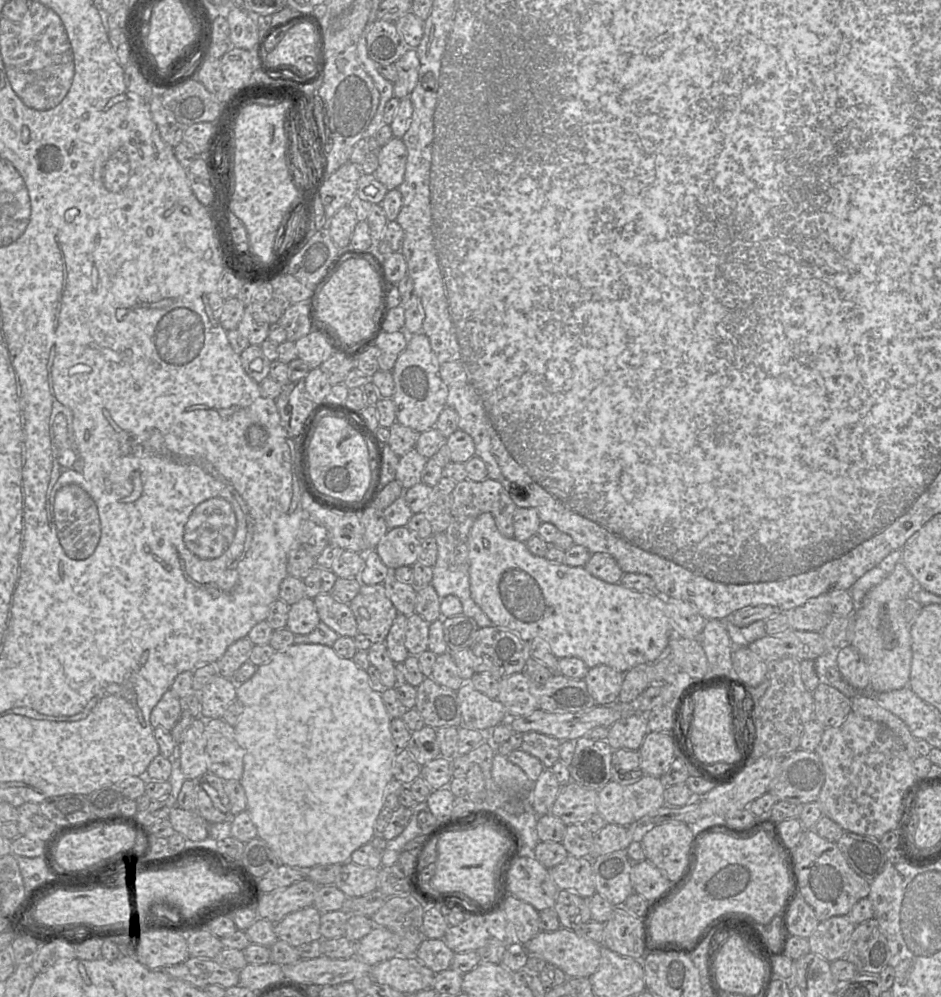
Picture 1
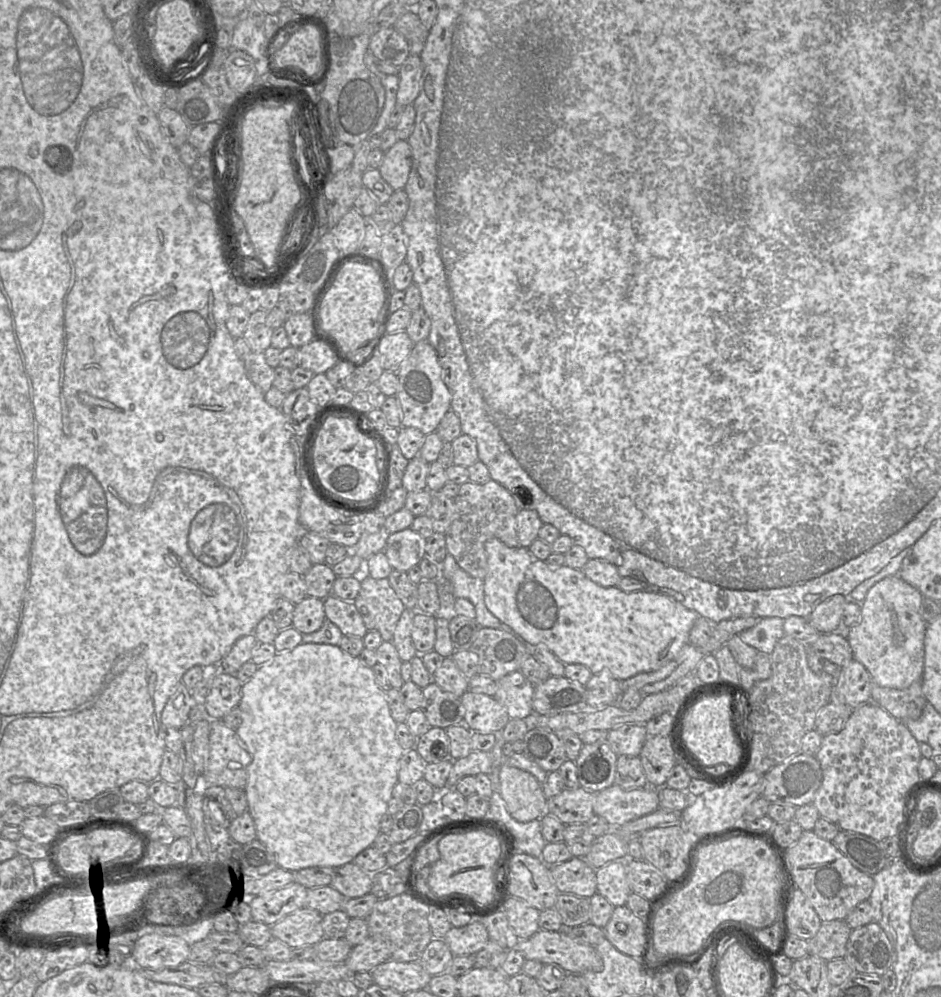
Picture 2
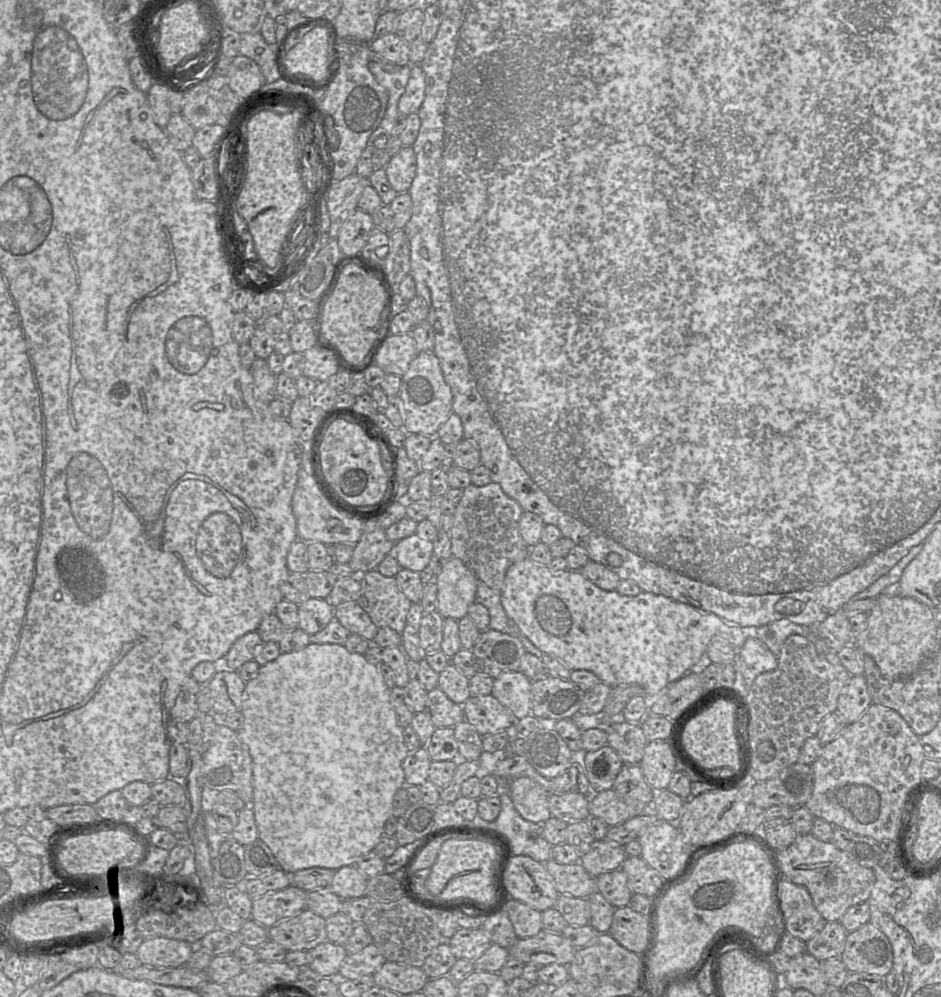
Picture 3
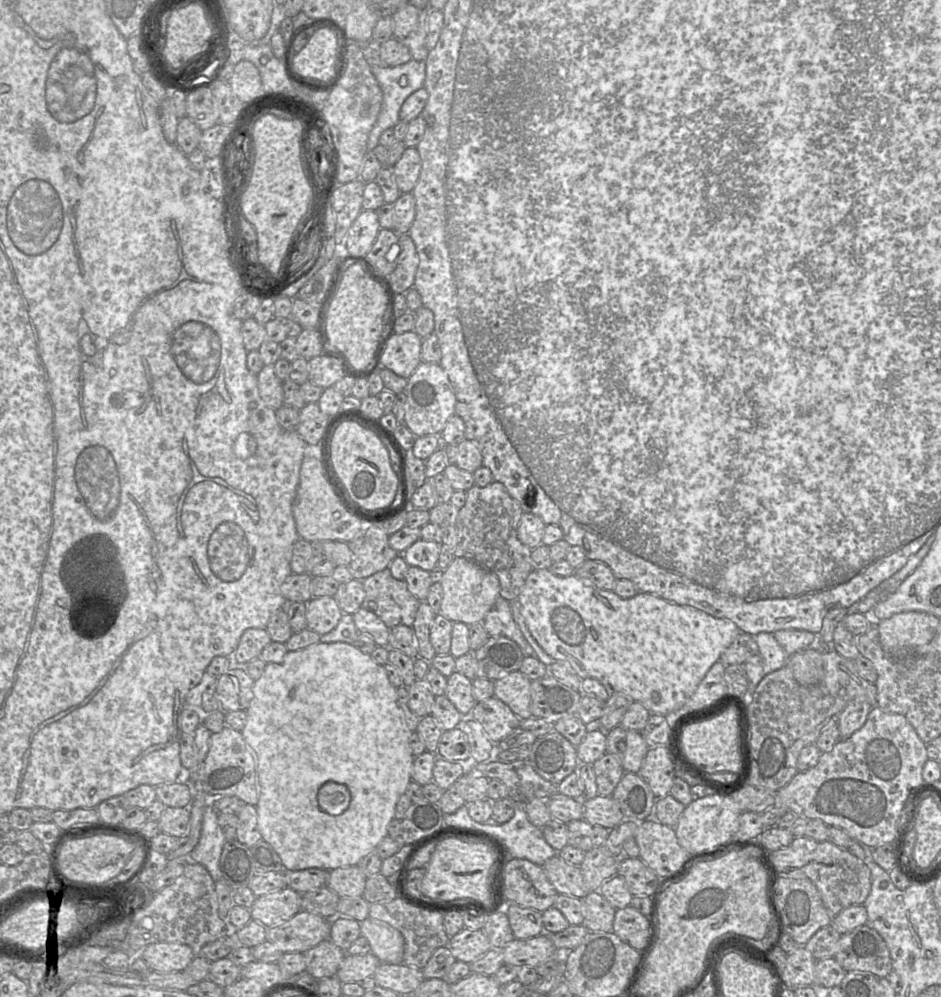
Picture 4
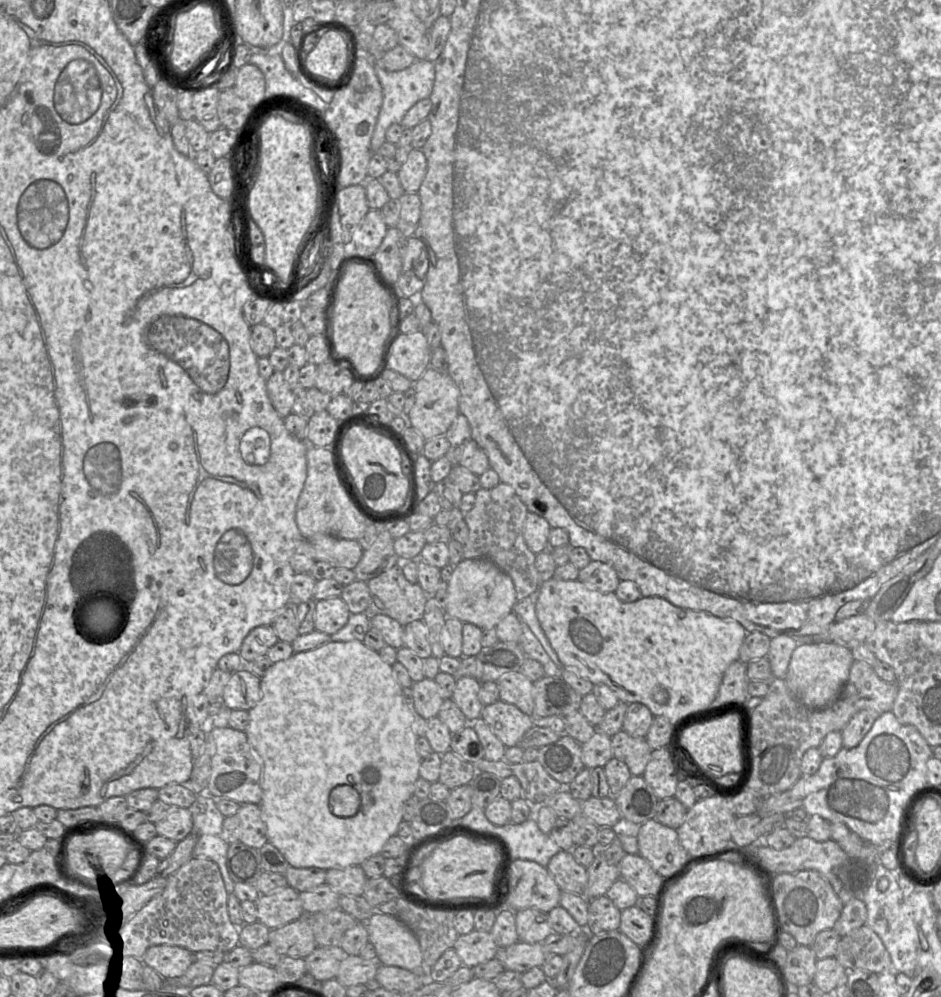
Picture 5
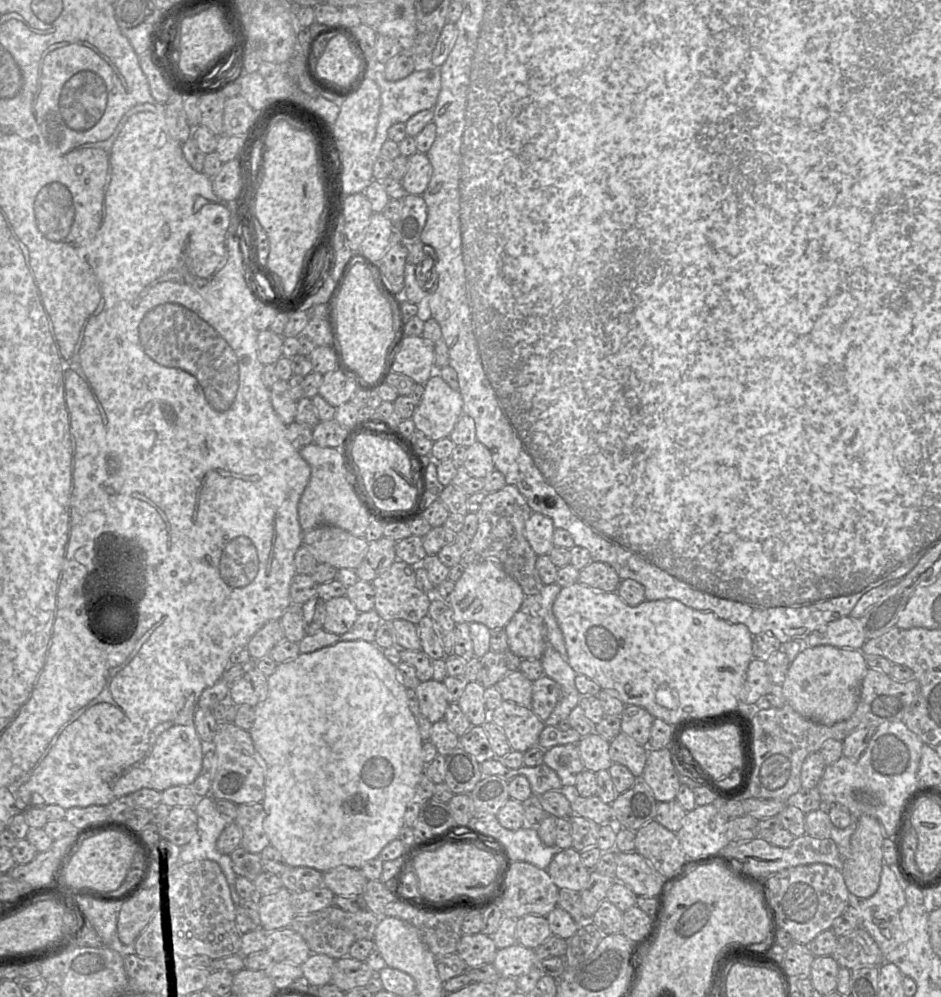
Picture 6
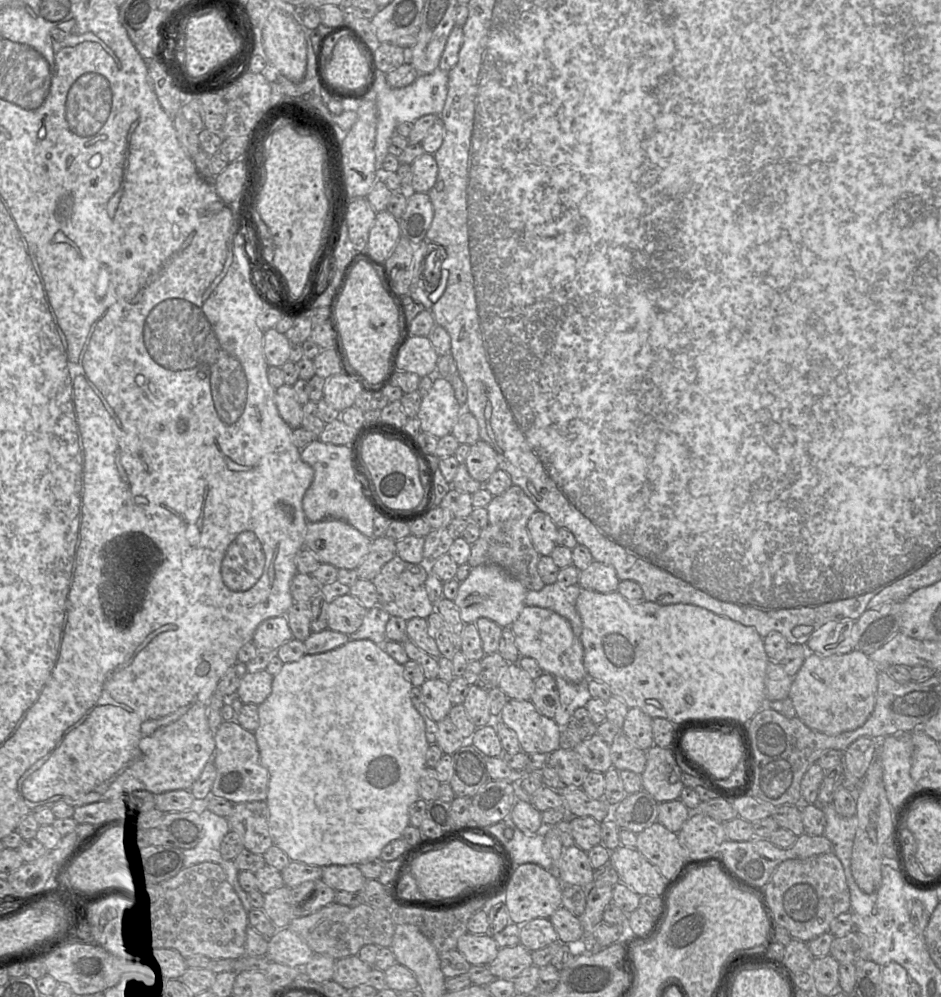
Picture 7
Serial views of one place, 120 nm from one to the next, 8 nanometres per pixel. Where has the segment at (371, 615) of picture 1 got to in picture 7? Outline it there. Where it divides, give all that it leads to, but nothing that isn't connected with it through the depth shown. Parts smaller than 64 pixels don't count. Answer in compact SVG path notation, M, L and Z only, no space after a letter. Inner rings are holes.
M396 555L382 567L372 580L377 591L377 605L387 611L390 616L405 620L426 619L435 611L435 605L430 601L425 585L429 573L430 569L425 562L411 563Z

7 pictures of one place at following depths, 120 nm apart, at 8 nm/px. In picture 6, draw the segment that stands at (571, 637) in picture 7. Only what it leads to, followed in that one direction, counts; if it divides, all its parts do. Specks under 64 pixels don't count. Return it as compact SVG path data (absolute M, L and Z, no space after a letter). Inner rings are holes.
M519 610L504 629L509 650L522 659L541 659L547 646L547 630L540 616Z

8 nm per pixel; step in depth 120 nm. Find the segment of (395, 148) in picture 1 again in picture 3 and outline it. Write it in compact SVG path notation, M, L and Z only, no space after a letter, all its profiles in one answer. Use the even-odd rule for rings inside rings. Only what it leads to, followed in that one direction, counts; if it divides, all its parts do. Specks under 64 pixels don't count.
M403 146L384 168L387 179L397 193L407 193L416 174L416 156L411 146Z

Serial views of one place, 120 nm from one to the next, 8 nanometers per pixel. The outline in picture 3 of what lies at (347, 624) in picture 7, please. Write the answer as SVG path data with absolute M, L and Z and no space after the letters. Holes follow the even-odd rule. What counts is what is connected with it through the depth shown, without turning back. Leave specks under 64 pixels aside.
M309 597L298 606L298 628L308 635L323 630L334 617L334 608L328 599Z

